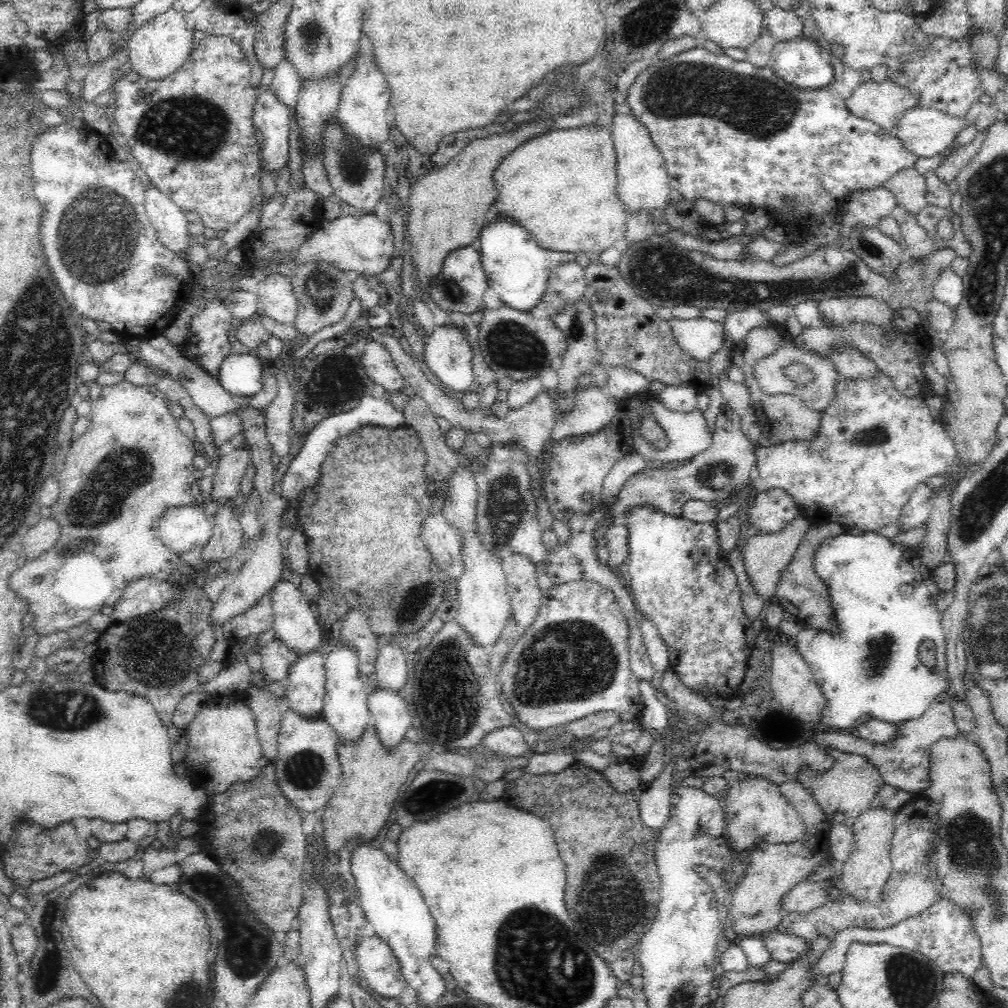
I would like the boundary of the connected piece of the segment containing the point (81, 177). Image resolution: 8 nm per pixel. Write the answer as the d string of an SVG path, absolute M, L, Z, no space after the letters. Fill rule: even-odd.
M68 123L48 127L38 135L32 143L29 157L34 194L44 206L40 226L42 252L66 302L70 302L70 306L82 316L92 318L111 332L122 334L123 338L145 341L162 335L164 328L189 302L195 276L186 261L174 255L157 238L155 227L145 210L145 188L136 173L126 161L116 159L106 136ZM160 269L165 272L162 276L156 275Z

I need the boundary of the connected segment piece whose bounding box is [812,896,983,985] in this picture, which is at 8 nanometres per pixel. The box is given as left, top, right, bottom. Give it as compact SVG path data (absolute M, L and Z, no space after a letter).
M939 898L930 908L919 912L914 917L907 918L886 930L866 930L864 928L848 928L836 934L832 944L816 966L812 966L812 975L815 982L822 985L828 981L828 976L842 971L845 966L845 959L852 942L863 944L885 943L891 946L898 946L909 951L920 952L923 956L930 958L945 973L959 973L966 979L971 980L975 971L983 963L980 950L980 937L976 936L971 918L953 902Z

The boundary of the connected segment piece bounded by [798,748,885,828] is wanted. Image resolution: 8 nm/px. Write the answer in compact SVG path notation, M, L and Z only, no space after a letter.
M826 748L825 753L833 758L832 768L822 774L813 774L807 768L800 768L798 782L814 797L830 824L843 824L853 828L856 818L871 808L872 800L885 782L879 770L866 757L833 748Z

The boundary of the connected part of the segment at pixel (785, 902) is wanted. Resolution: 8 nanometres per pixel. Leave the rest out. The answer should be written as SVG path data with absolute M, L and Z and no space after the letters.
M800 881L795 884L781 900L781 910L786 913L806 914L822 906L828 899L828 893L818 883Z

